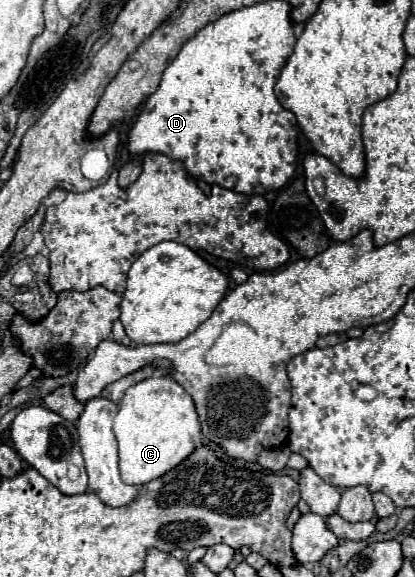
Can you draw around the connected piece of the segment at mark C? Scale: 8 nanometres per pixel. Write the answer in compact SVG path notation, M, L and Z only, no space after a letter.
M151 376L131 386L113 420L113 432L119 442L119 472L125 484L147 484L181 460L185 460L201 440L201 426L191 396L171 376Z

